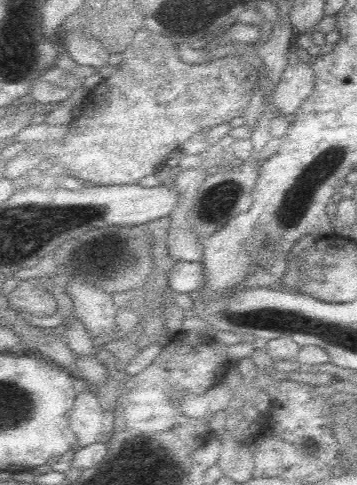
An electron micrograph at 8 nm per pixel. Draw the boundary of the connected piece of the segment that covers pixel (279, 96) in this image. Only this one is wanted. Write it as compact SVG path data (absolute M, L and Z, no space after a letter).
M289 61L273 87L271 103L283 113L295 113L301 102L313 91L313 71L310 62Z

